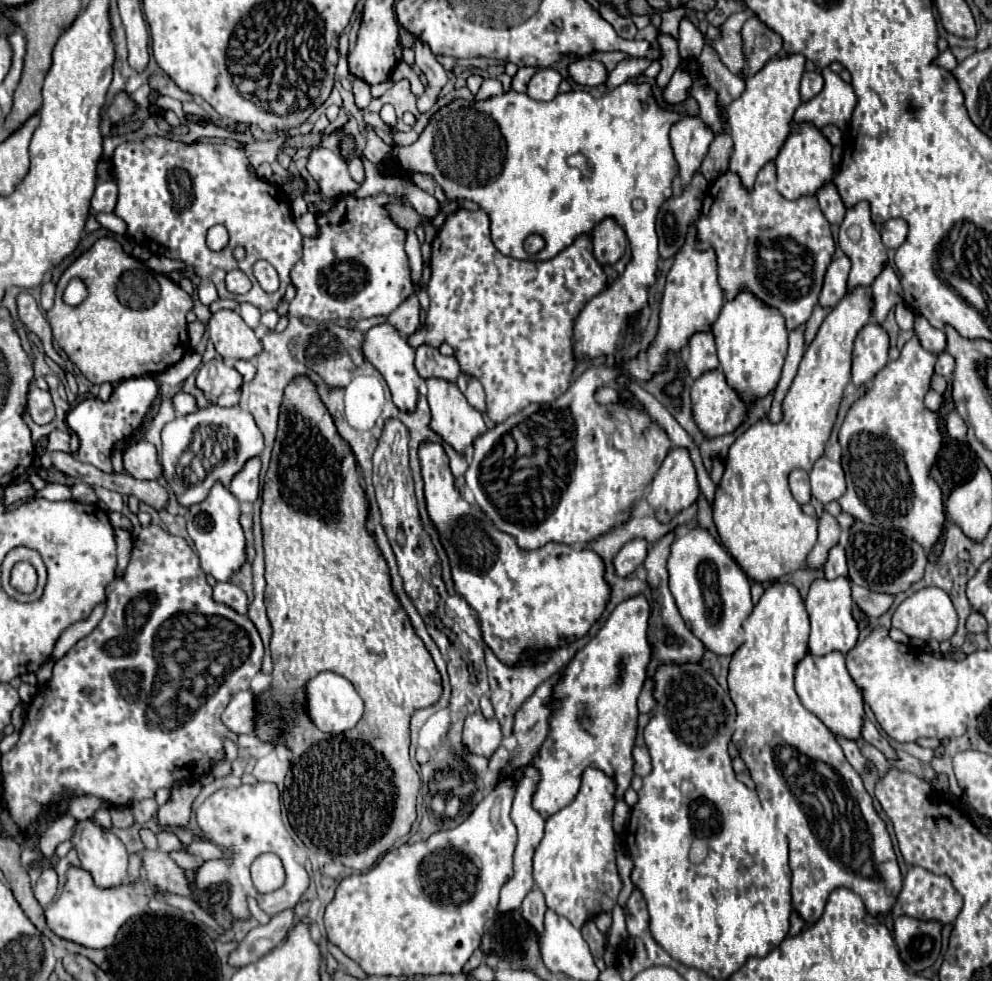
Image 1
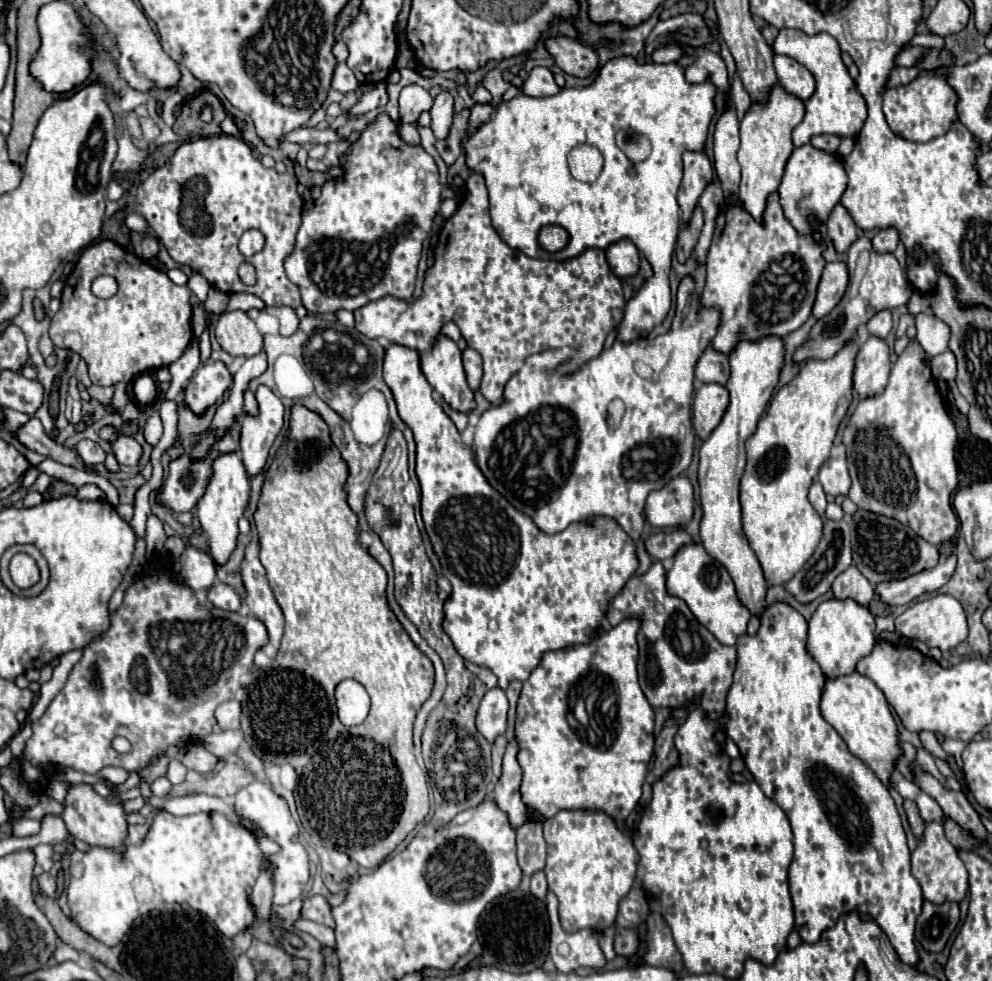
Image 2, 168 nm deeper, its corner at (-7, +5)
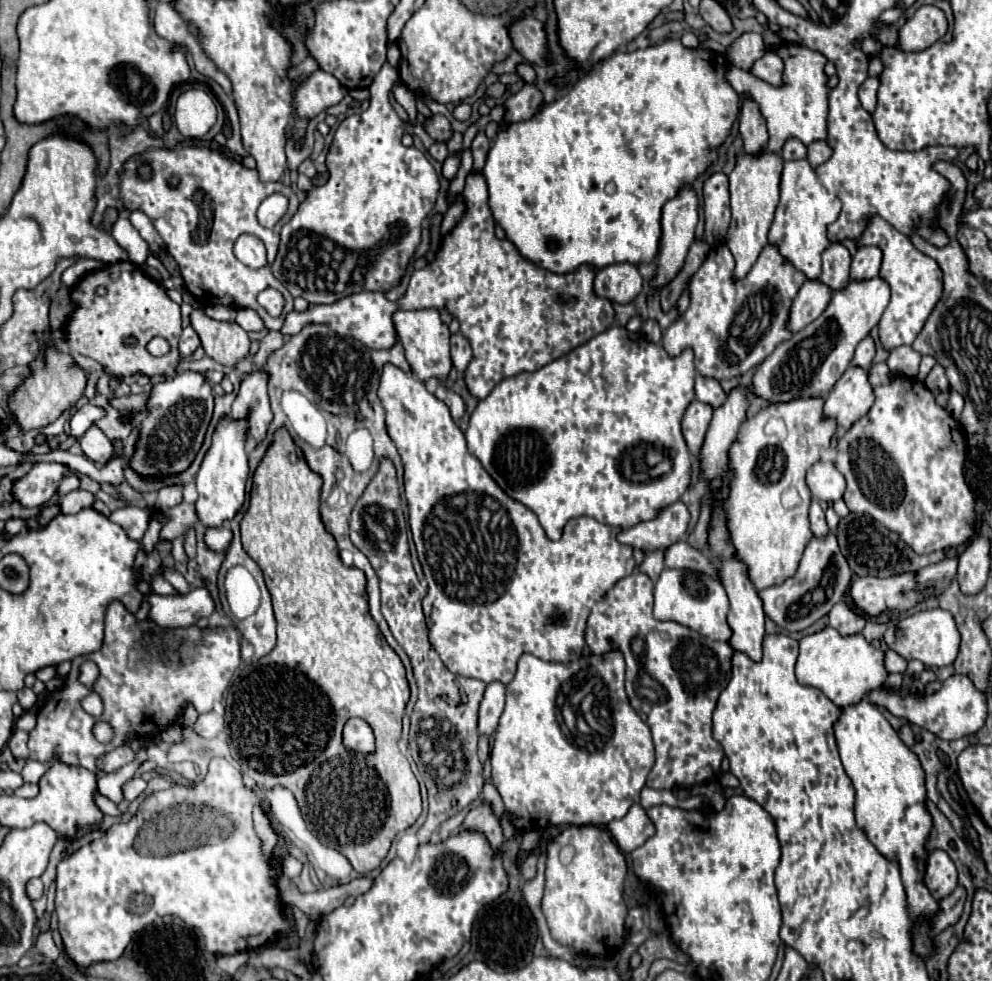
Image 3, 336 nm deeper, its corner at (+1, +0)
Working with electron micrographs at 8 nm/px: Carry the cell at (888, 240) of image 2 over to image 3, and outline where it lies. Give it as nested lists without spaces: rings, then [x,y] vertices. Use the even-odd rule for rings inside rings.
[[[860,247],[856,255],[852,257],[850,277],[852,281],[866,281],[872,277],[878,277],[882,263],[882,251],[876,247]]]

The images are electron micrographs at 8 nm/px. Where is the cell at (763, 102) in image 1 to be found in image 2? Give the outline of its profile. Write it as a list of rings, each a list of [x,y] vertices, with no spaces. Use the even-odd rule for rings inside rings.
[[[774,84],[768,98],[764,102],[752,102],[750,110],[746,110],[740,122],[740,150],[738,150],[738,164],[742,168],[742,182],[740,182],[740,204],[754,216],[760,218],[764,212],[766,196],[778,190],[786,160],[794,150],[792,144],[792,130],[802,122],[806,114],[804,102],[790,94],[782,84]]]

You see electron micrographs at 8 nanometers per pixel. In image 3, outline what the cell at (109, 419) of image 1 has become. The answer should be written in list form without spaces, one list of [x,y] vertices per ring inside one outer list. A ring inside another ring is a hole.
[[[34,463],[32,469],[12,485],[12,495],[22,507],[42,507],[56,493],[60,479],[68,473],[60,463]]]

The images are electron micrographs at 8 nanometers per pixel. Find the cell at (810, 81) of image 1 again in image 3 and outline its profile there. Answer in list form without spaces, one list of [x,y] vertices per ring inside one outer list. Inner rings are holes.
[[[766,51],[764,57],[760,57],[754,65],[752,65],[752,75],[766,81],[766,83],[772,83],[772,85],[780,85],[782,83],[782,59],[772,53],[772,51]]]

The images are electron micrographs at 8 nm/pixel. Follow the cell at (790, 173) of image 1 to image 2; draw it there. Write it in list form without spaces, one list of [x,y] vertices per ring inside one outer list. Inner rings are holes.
[[[806,144],[802,148],[794,148],[792,156],[788,158],[778,194],[780,194],[780,202],[784,206],[786,218],[794,224],[794,228],[800,234],[808,234],[810,226],[806,222],[806,216],[816,214],[820,222],[826,222],[832,208],[840,202],[840,196],[844,190],[846,190],[846,172],[842,162],[834,154],[818,150],[812,144]]]

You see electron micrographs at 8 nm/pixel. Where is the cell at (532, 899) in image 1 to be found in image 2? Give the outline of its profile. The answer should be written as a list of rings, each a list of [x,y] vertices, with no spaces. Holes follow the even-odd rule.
[[[542,870],[536,872],[536,874],[532,876],[530,892],[532,892],[532,896],[536,896],[538,900],[544,900],[544,898],[546,898],[546,894],[548,894],[548,886],[546,886],[546,876],[544,876]]]

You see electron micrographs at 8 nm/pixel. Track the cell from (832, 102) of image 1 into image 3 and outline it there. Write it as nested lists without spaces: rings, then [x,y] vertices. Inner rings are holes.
[[[788,45],[788,51],[784,55],[784,73],[780,87],[758,81],[756,77],[752,77],[752,73],[742,73],[742,69],[730,67],[730,73],[726,77],[730,77],[734,89],[742,97],[750,95],[758,103],[760,115],[766,119],[770,133],[768,151],[780,153],[784,141],[790,137],[800,139],[804,145],[810,145],[814,141],[826,141],[828,87],[826,87],[824,65],[826,65],[826,57],[822,57],[822,53],[814,53],[804,45]]]

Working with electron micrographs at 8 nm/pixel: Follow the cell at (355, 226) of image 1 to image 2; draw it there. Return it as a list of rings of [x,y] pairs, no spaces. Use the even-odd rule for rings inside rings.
[[[378,116],[378,120],[374,124],[370,124],[362,132],[360,140],[350,146],[350,154],[344,158],[342,166],[344,166],[344,176],[340,176],[336,180],[328,180],[322,186],[320,198],[306,204],[304,214],[302,214],[302,226],[300,226],[298,236],[296,236],[296,248],[286,258],[286,264],[284,264],[288,278],[300,288],[302,306],[310,314],[316,314],[316,312],[318,314],[328,314],[328,312],[338,312],[338,310],[350,310],[350,312],[354,312],[354,310],[366,306],[368,302],[380,300],[384,296],[394,296],[394,298],[400,298],[400,300],[410,300],[412,292],[414,292],[414,280],[416,280],[416,268],[418,268],[418,260],[420,260],[422,242],[424,242],[426,234],[430,232],[430,228],[432,228],[432,218],[436,216],[436,212],[440,208],[440,200],[442,200],[440,198],[442,184],[438,182],[438,168],[436,168],[432,156],[428,156],[422,146],[410,146],[404,140],[400,140],[400,136],[396,134],[396,124],[388,116]]]

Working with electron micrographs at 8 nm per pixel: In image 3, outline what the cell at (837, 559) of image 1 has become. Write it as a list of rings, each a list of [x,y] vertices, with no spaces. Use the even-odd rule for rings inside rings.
[[[848,603],[834,605],[834,609],[828,613],[828,619],[830,619],[830,627],[834,627],[844,637],[862,633],[866,623],[866,619],[858,611],[854,611]]]

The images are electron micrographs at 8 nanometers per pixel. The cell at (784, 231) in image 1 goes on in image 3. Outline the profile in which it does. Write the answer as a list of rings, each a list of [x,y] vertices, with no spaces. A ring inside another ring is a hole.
[[[720,245],[712,249],[690,281],[690,307],[682,319],[674,321],[662,337],[662,347],[670,357],[680,355],[684,349],[694,351],[694,365],[702,377],[716,381],[734,379],[762,363],[774,347],[792,333],[786,329],[790,301],[794,301],[800,285],[806,281],[802,273],[790,269],[786,259],[766,245],[754,269],[740,281],[732,279],[734,257]]]

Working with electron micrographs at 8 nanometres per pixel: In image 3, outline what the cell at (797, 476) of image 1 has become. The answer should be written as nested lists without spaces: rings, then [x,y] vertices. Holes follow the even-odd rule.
[[[814,499],[812,507],[810,507],[810,529],[814,533],[814,537],[826,537],[830,533],[826,519],[824,519],[824,509],[820,507],[820,503]]]

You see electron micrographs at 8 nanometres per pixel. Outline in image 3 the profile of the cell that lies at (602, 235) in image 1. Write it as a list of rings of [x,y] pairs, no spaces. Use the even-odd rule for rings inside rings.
[[[612,263],[596,271],[594,295],[626,305],[642,291],[642,277],[632,263]]]

